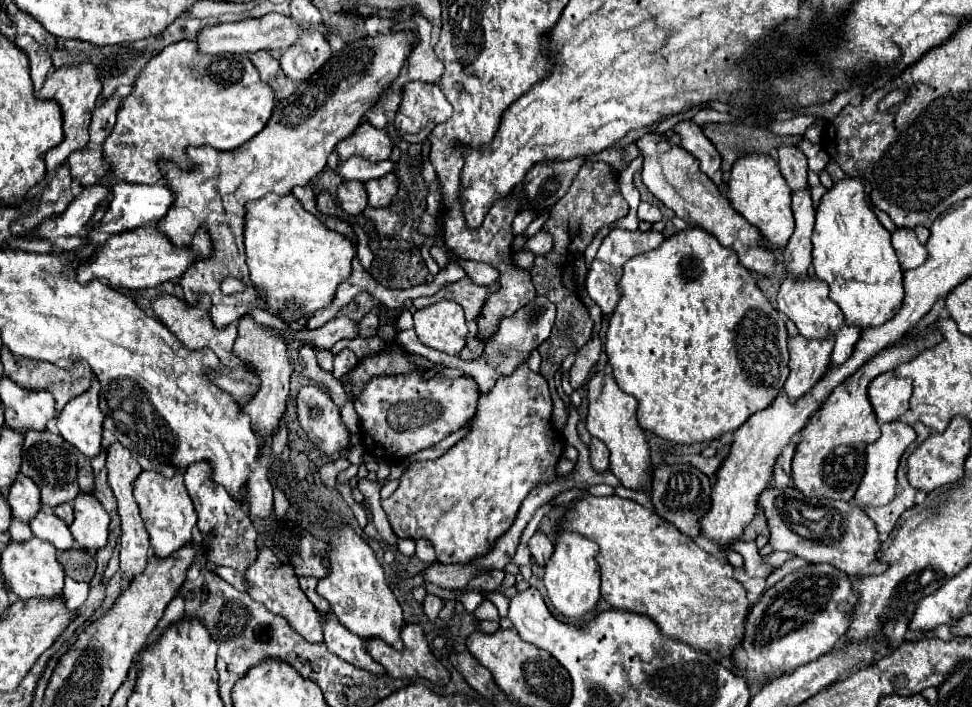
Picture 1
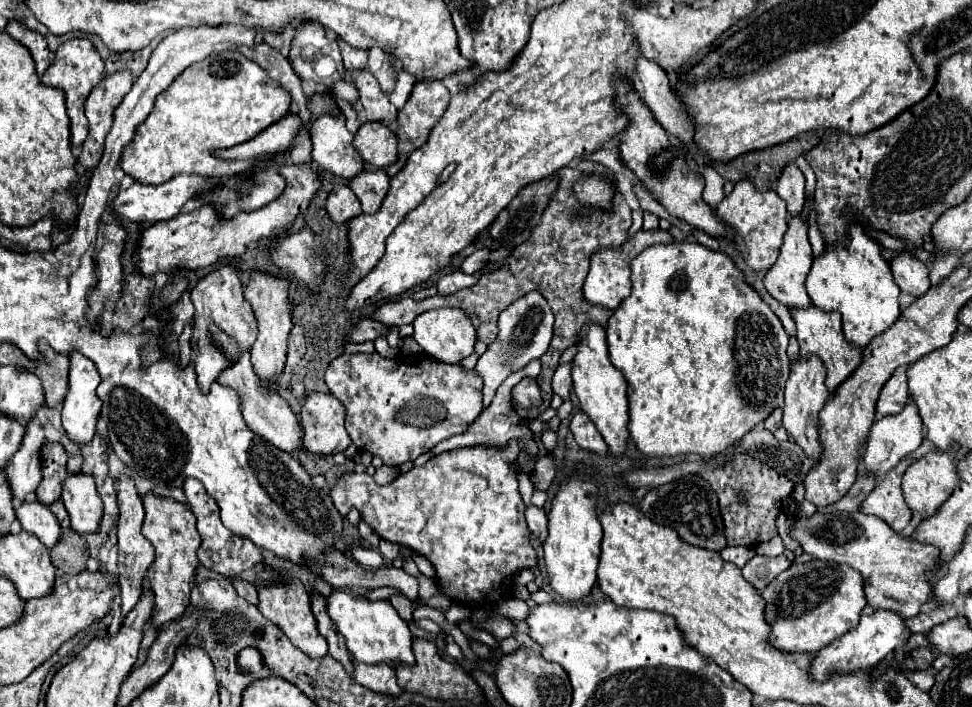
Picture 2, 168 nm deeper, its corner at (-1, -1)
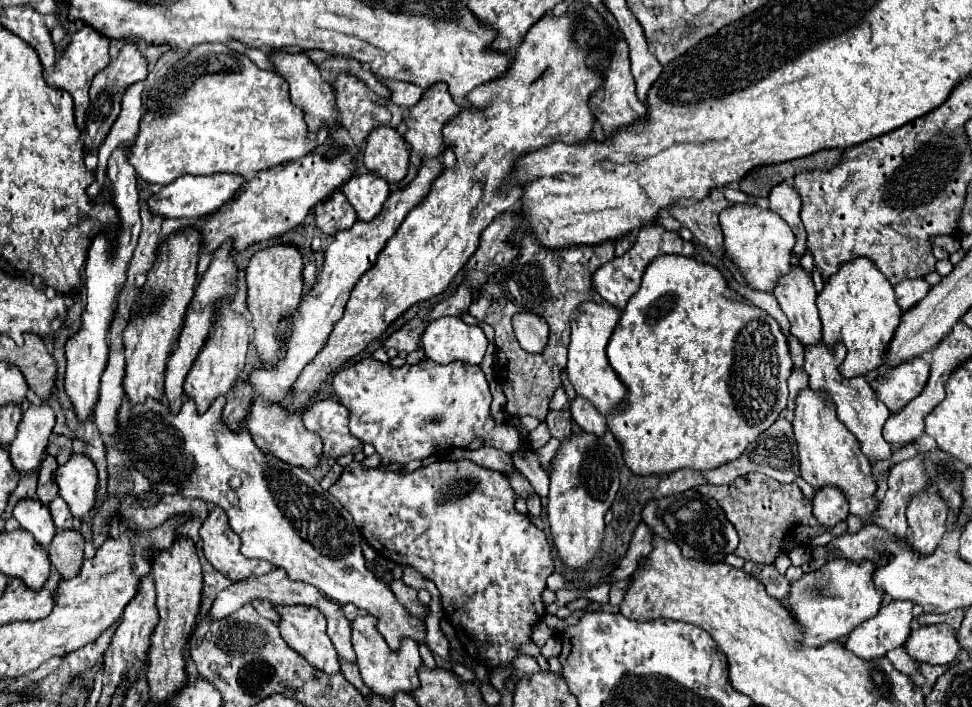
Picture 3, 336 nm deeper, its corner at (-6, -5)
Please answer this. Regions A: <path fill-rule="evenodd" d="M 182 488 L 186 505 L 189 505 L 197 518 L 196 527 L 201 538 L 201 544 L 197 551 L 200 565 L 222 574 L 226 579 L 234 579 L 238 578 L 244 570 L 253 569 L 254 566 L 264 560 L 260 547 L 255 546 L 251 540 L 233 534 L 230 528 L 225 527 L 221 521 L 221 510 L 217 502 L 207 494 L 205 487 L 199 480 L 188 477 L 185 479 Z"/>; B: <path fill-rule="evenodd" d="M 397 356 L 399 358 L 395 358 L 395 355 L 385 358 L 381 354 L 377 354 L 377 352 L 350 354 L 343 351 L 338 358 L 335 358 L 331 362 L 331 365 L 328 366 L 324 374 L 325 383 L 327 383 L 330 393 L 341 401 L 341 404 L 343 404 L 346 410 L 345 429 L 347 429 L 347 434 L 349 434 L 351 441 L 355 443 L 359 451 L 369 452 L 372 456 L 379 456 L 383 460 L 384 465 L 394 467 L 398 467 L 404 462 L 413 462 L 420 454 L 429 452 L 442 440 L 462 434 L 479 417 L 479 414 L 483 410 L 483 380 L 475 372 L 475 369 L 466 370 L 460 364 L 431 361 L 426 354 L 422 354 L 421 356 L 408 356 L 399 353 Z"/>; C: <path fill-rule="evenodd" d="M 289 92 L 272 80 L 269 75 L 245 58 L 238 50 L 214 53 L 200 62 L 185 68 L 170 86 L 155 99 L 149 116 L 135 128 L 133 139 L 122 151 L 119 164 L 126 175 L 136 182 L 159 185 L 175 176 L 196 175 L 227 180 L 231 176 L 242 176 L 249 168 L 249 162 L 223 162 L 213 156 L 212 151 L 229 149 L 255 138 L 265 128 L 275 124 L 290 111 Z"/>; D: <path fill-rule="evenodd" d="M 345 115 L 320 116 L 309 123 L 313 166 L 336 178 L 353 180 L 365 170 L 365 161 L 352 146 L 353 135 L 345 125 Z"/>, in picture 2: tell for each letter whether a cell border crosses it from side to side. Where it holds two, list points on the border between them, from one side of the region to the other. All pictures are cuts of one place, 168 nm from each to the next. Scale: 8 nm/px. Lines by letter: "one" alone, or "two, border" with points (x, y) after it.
A: one
B: one
C: one
D: one

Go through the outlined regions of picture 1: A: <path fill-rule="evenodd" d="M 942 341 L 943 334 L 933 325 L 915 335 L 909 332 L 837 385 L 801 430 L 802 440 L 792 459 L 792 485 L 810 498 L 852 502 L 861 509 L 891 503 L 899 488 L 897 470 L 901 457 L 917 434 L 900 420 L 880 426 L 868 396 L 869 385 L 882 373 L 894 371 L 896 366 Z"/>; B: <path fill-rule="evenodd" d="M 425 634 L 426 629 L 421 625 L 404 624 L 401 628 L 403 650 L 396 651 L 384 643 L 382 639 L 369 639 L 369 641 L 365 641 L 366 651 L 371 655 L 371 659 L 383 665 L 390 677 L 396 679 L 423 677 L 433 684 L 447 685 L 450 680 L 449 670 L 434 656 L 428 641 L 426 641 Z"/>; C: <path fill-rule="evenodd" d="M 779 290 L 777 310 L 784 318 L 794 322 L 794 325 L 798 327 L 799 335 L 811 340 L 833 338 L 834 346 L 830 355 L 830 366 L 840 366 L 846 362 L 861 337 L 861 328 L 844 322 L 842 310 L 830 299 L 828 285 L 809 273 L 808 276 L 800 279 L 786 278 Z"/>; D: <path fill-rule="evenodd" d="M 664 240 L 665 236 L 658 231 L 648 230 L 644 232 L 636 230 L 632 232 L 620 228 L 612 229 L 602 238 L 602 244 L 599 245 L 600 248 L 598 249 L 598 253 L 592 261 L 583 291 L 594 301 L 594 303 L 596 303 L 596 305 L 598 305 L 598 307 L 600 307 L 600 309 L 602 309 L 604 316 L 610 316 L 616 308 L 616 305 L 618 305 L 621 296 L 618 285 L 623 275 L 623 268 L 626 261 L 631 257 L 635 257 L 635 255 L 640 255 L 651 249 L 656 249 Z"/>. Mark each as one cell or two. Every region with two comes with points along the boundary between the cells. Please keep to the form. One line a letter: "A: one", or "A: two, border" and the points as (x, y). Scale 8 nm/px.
A: two, border (881, 426), (877, 439), (865, 449), (865, 467), (863, 475), (854, 491), (852, 501)
B: one
C: one
D: one

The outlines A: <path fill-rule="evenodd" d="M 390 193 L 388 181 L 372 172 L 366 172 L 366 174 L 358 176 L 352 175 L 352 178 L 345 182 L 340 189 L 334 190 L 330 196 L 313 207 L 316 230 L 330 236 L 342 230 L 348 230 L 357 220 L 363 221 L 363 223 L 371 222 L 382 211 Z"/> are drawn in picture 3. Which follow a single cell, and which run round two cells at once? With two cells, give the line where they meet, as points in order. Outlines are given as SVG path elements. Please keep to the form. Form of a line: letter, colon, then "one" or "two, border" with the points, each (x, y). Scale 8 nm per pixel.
A: two, border (338, 189), (350, 204), (357, 219)

